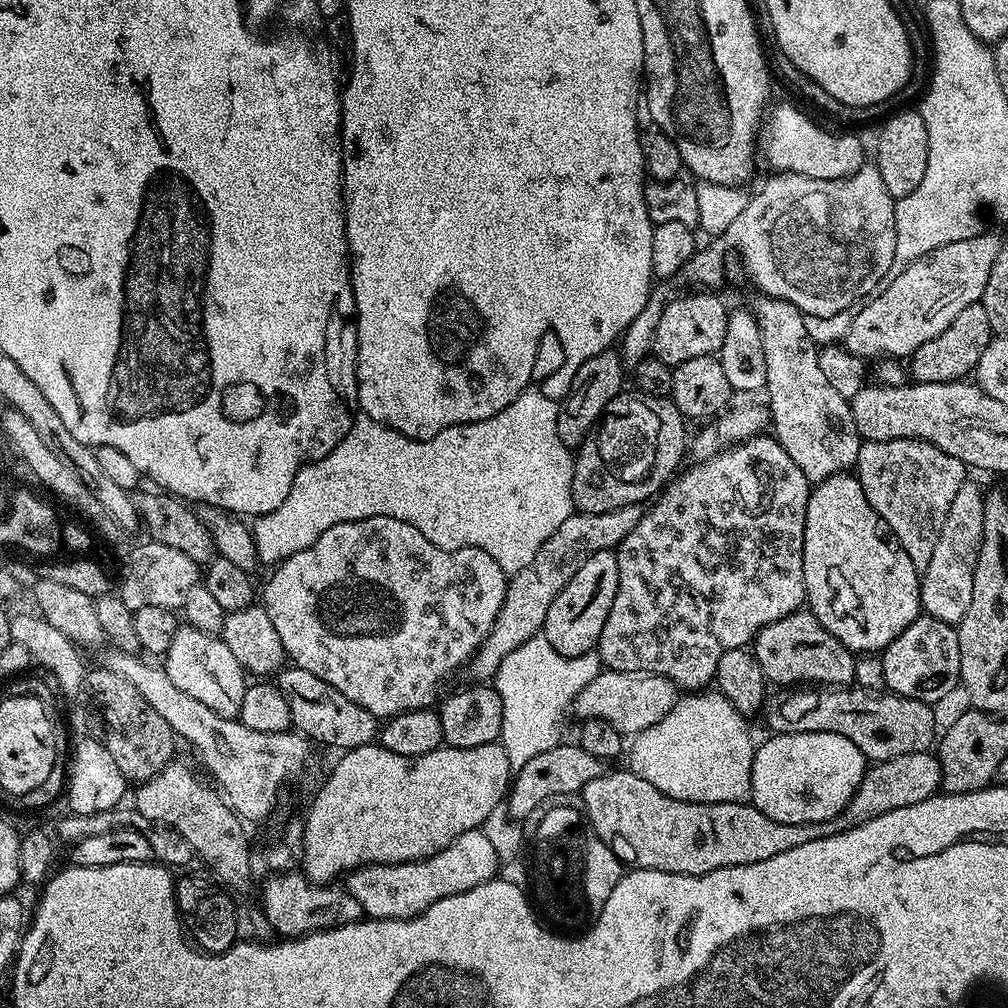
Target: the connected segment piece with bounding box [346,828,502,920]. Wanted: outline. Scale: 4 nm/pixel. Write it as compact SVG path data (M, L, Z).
M480 829L466 830L466 834L458 834L458 838L454 838L454 842L450 842L450 846L446 846L446 850L438 850L438 854L434 854L425 860L411 860L405 864L366 864L363 868L357 868L347 873L346 890L354 898L358 898L358 902L364 907L364 916L373 920L412 920L415 916L421 916L430 906L434 906L434 902L438 902L442 898L450 898L454 894L466 894L466 890L474 890L474 886L482 886L486 882L497 879L496 872L502 868L502 861L498 858L498 853L494 851L494 846L490 843L490 838L486 838L486 834Z

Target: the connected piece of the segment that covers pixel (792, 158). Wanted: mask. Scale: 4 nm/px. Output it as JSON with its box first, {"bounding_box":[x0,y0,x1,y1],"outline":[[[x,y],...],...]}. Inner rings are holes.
{"bounding_box":[762,104,866,178],"outline":[[[780,104],[771,109],[762,132],[762,152],[768,155],[768,164],[776,172],[793,172],[810,178],[842,178],[851,176],[866,162],[864,148],[856,136],[831,136],[824,128],[819,128],[810,117],[788,104]]]}

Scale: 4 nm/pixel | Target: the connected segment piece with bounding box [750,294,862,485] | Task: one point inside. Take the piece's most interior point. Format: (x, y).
(812, 422)

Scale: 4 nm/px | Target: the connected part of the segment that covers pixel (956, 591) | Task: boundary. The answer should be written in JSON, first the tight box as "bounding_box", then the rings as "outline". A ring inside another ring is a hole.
{"bounding_box":[920,480,984,625],"outline":[[[966,480],[955,494],[942,534],[934,546],[933,557],[924,573],[921,573],[920,603],[921,609],[929,616],[938,618],[947,624],[957,625],[965,616],[973,594],[974,567],[981,552],[984,495],[972,480]]]}

